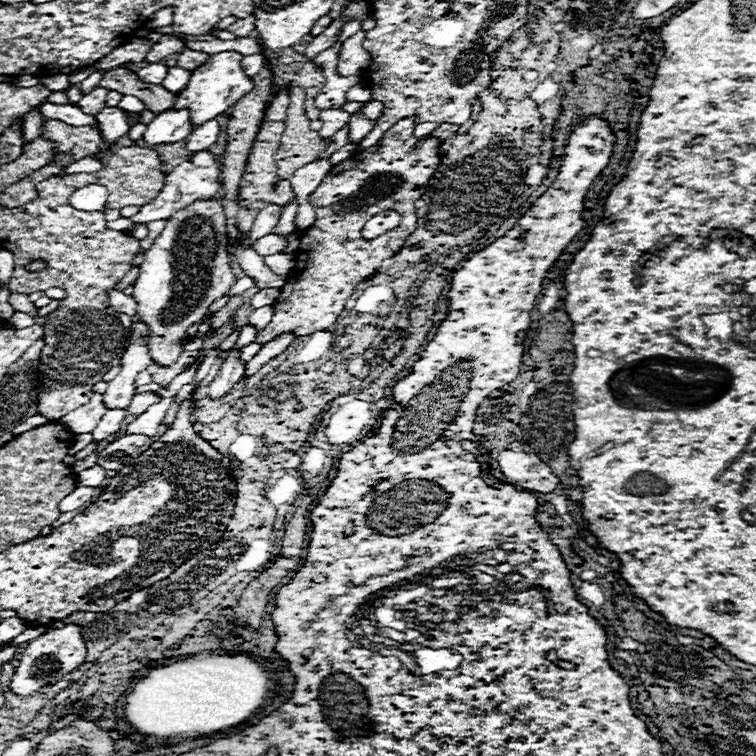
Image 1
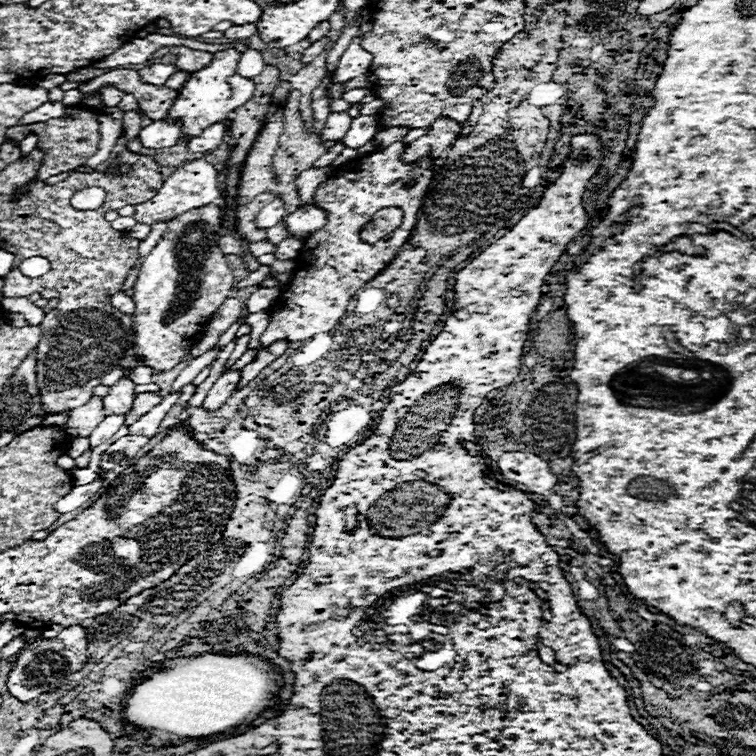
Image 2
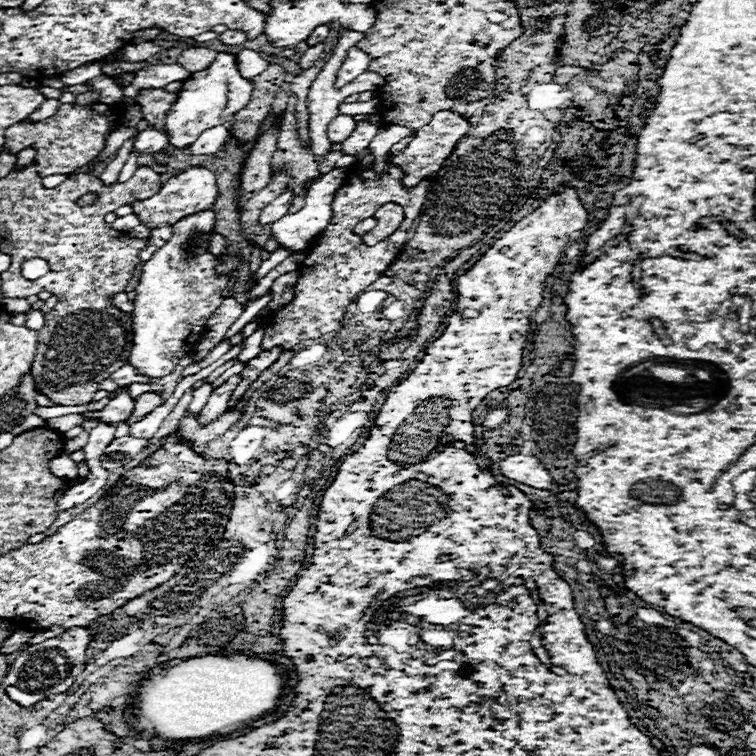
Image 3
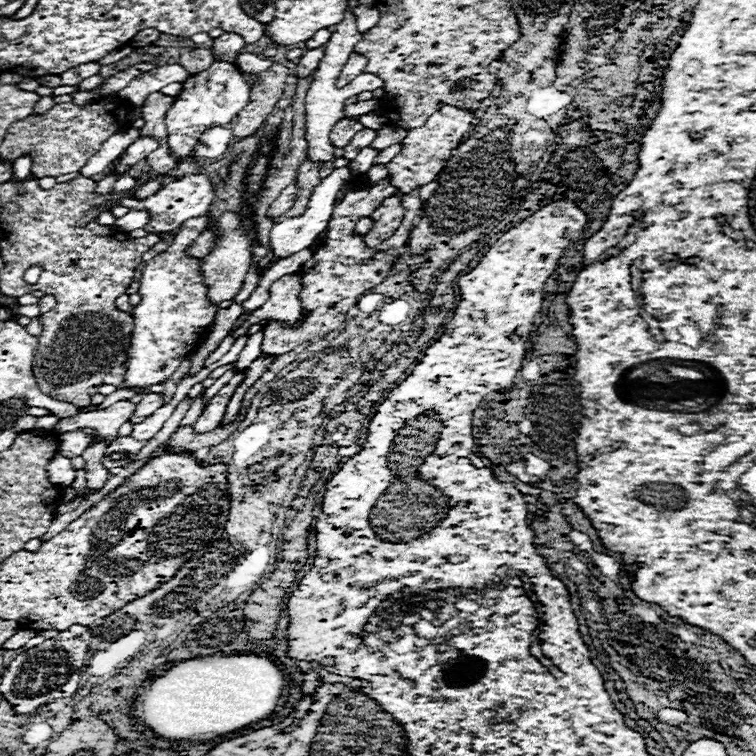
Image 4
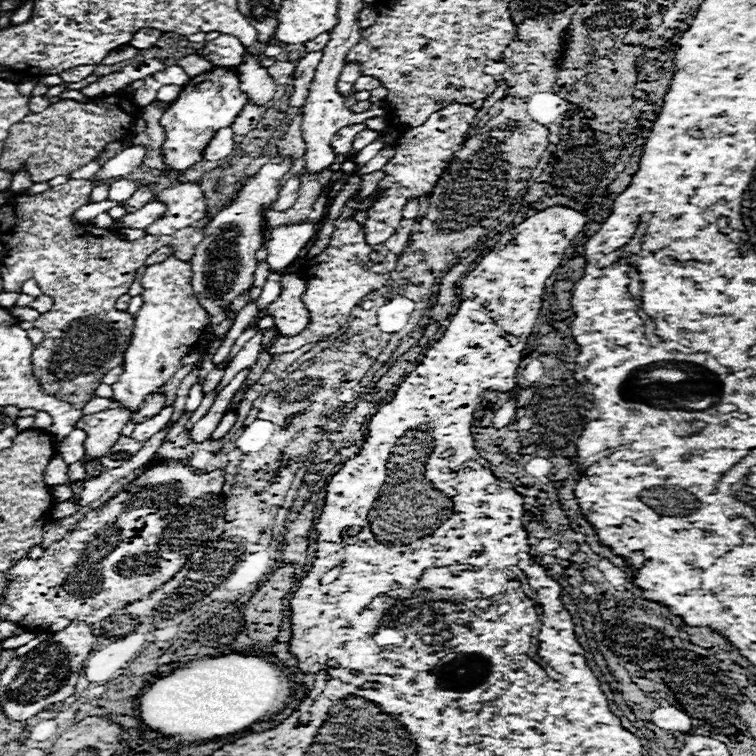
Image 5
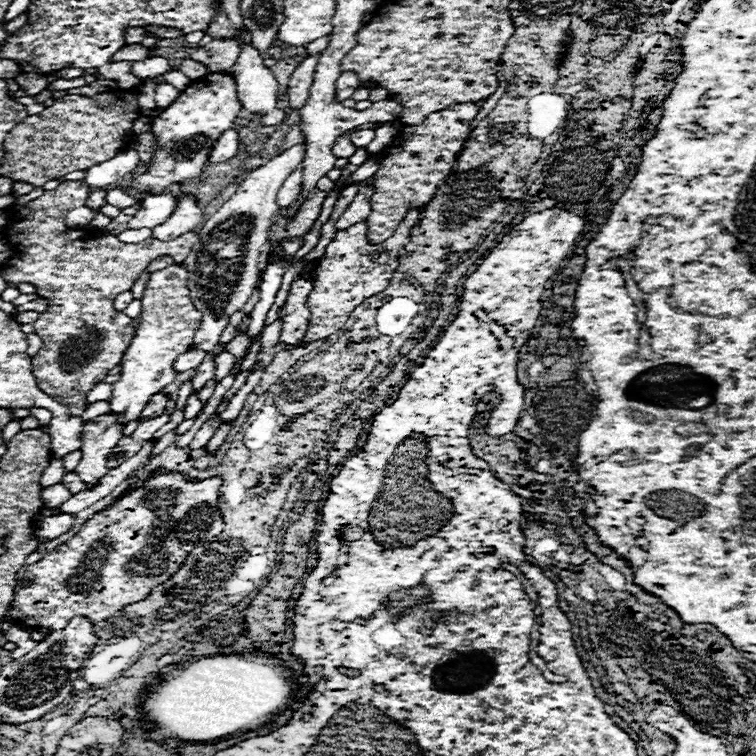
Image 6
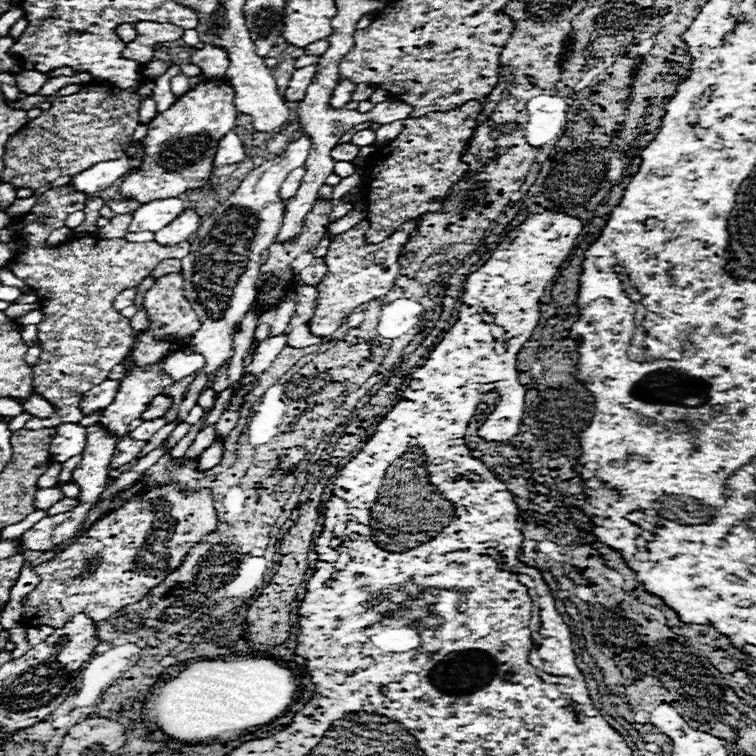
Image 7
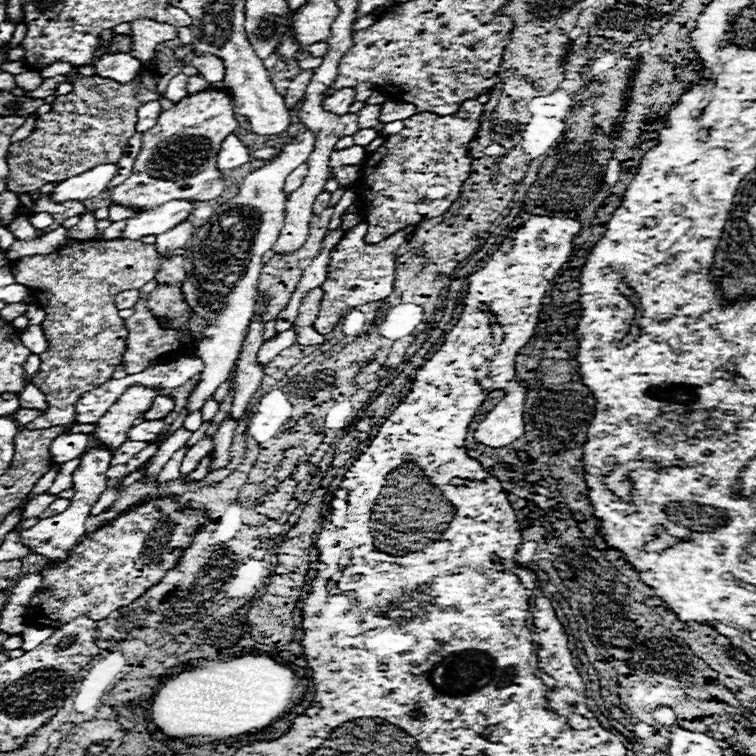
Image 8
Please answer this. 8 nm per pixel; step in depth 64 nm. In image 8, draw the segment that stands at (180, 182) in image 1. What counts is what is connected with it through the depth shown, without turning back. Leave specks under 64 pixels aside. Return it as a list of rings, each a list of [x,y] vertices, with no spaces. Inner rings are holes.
[[[186,220],[182,224],[178,224],[176,228],[156,236],[156,250],[160,250],[160,254],[170,254],[178,248],[184,248],[194,236],[194,230],[192,230],[192,224]]]

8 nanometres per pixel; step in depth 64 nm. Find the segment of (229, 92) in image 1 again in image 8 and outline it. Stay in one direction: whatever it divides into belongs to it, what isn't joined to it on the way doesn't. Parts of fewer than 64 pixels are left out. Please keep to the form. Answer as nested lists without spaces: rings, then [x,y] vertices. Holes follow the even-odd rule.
[[[204,90],[198,94],[186,96],[184,100],[174,104],[170,110],[164,110],[158,118],[158,124],[152,130],[142,134],[142,148],[136,158],[134,170],[124,184],[116,186],[110,192],[110,202],[116,206],[132,208],[134,212],[148,212],[170,200],[188,200],[188,202],[216,200],[226,188],[226,184],[222,180],[222,172],[216,166],[216,156],[218,156],[220,144],[224,142],[224,138],[228,134],[232,134],[236,128],[238,128],[236,112],[234,112],[232,98],[228,92]]]

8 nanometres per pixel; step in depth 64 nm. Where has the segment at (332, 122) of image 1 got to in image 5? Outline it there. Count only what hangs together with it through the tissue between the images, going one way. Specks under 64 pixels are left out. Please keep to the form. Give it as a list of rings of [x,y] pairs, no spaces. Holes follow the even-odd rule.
[[[354,124],[352,126],[346,126],[342,128],[334,138],[332,138],[332,148],[336,154],[348,154],[352,150],[352,140],[358,132],[366,129],[365,124]]]

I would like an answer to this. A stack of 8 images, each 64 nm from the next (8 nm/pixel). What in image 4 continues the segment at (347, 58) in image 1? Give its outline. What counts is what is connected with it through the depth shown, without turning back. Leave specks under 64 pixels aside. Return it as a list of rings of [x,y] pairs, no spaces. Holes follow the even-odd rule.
[[[352,54],[352,56],[348,58],[348,62],[344,64],[344,68],[342,68],[340,76],[338,76],[336,86],[344,88],[344,86],[346,86],[348,82],[352,82],[358,74],[362,74],[362,72],[364,72],[364,66],[366,66],[366,58],[364,58],[364,56],[360,56],[360,54]]]

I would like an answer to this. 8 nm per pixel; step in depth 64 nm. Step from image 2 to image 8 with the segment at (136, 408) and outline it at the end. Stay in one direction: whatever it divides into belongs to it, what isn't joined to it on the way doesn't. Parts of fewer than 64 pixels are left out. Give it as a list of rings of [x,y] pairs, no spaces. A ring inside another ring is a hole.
[[[156,396],[150,410],[144,412],[144,420],[163,419],[174,410],[174,400],[170,396]]]

